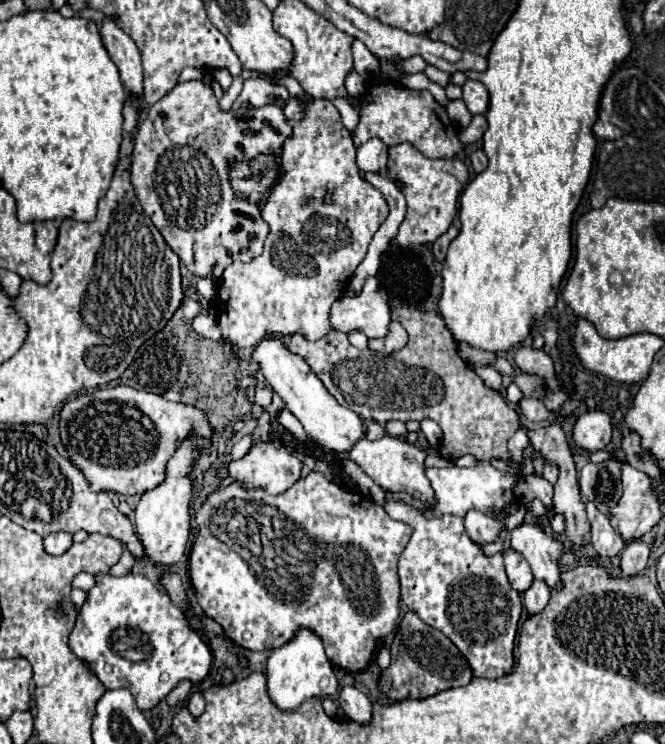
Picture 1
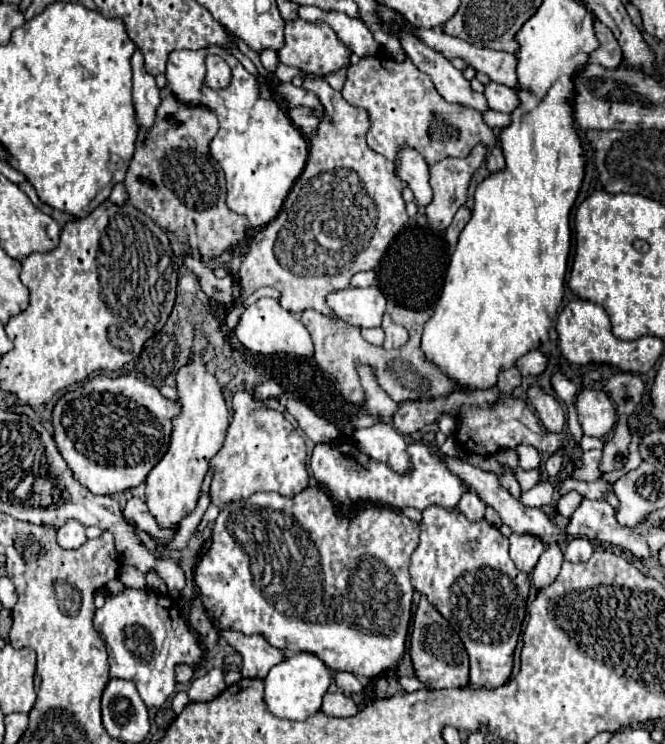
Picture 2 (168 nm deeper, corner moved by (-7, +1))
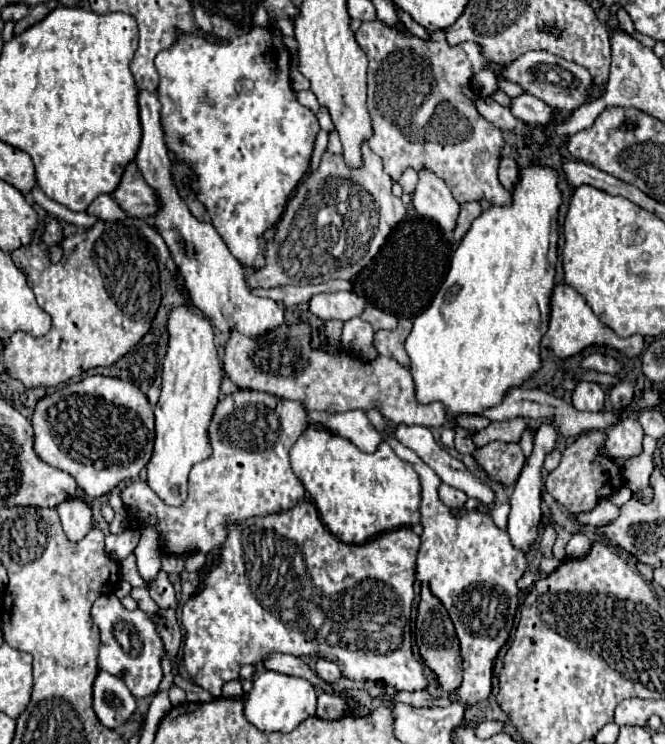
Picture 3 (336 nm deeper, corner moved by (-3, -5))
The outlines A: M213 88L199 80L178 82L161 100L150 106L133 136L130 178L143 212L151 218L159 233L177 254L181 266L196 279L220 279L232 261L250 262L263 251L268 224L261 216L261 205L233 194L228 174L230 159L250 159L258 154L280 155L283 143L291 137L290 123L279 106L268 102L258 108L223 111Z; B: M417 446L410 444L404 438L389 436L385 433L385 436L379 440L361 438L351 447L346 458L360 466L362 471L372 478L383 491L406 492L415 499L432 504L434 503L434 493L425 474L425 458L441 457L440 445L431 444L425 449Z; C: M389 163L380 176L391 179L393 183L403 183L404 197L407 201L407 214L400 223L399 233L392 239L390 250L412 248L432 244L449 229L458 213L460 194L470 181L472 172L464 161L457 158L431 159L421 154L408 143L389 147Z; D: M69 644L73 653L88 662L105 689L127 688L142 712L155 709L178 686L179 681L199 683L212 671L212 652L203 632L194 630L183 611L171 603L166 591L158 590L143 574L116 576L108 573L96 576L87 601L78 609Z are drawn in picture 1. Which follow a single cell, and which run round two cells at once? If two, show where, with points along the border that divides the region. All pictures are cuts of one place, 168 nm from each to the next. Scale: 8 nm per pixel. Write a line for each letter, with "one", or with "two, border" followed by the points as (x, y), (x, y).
A: one
B: one
C: one
D: one

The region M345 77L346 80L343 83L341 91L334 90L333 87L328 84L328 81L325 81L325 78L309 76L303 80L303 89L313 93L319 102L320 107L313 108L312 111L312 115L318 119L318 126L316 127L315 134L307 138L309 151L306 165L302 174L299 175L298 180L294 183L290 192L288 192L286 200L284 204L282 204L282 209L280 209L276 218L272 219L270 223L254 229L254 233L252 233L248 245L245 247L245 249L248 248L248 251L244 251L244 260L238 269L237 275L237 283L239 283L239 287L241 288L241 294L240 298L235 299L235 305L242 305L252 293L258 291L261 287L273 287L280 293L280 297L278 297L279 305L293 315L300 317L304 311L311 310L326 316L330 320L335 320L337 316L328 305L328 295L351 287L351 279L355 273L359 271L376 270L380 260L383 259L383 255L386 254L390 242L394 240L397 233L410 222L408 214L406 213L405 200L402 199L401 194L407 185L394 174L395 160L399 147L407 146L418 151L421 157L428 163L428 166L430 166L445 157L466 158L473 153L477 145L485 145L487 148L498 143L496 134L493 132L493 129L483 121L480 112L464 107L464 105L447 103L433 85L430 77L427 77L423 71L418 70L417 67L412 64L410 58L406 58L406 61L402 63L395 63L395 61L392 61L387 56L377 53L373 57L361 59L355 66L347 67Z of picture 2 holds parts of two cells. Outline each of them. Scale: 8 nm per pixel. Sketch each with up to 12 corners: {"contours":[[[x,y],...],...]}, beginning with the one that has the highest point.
{"contours":[[[410,58],[347,67],[341,95],[368,112],[366,144],[428,166],[498,143]],[[319,108],[302,174],[238,269],[295,316],[376,270],[409,224],[364,109]]]}

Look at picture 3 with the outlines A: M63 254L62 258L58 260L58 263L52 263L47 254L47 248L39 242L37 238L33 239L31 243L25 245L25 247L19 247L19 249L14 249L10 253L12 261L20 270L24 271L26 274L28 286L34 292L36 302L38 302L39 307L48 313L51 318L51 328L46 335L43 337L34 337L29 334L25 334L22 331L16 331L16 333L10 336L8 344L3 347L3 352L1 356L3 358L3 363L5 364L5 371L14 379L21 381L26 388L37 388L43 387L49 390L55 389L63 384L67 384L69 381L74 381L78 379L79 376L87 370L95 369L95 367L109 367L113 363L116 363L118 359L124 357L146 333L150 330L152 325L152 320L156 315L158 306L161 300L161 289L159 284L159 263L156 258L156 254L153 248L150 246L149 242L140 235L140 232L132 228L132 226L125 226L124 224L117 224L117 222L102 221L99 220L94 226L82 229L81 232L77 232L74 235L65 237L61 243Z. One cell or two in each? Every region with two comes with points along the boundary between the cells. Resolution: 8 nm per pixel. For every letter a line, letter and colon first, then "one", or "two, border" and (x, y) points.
A: one

